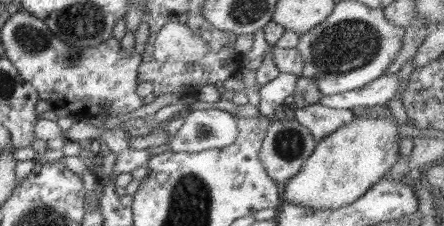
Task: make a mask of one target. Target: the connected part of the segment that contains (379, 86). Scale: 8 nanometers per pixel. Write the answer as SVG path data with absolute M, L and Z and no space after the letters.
M391 72L367 83L361 89L337 93L337 95L322 95L317 103L329 108L351 111L354 107L386 105L397 95L399 87L401 87L401 80L398 72Z

